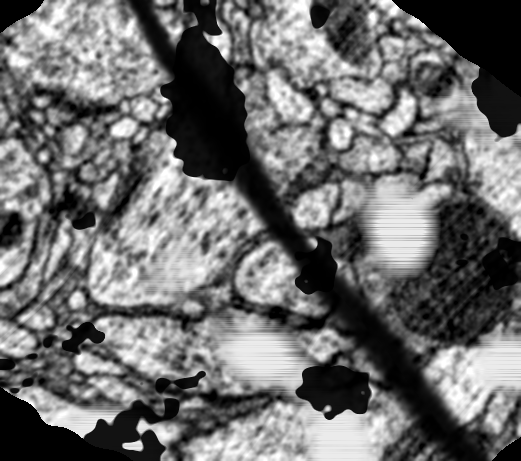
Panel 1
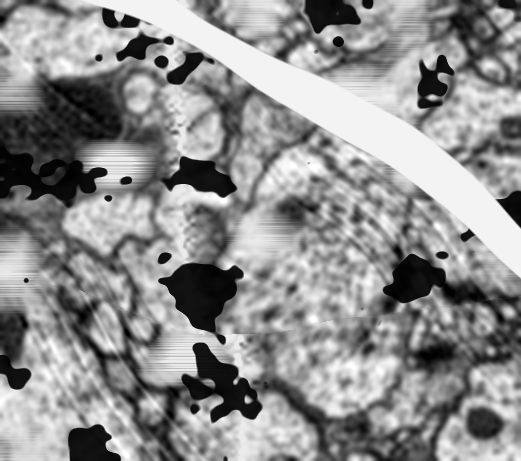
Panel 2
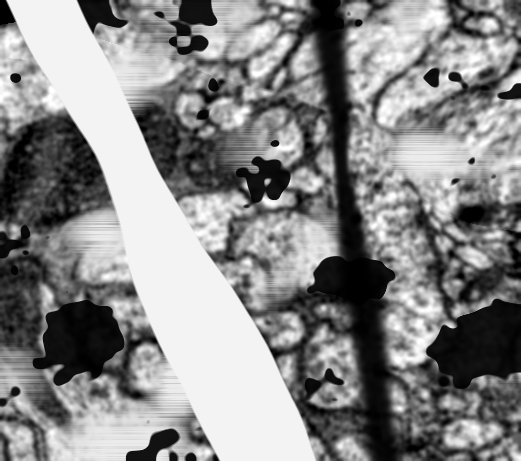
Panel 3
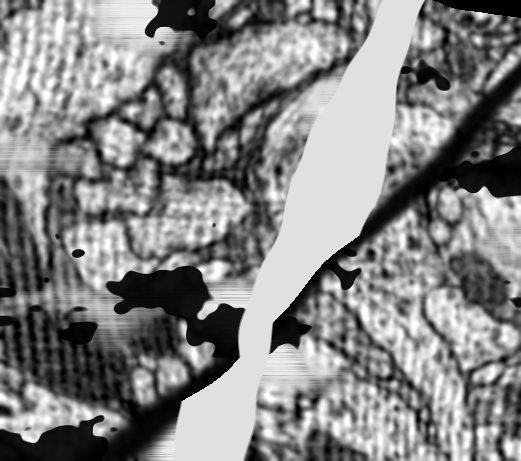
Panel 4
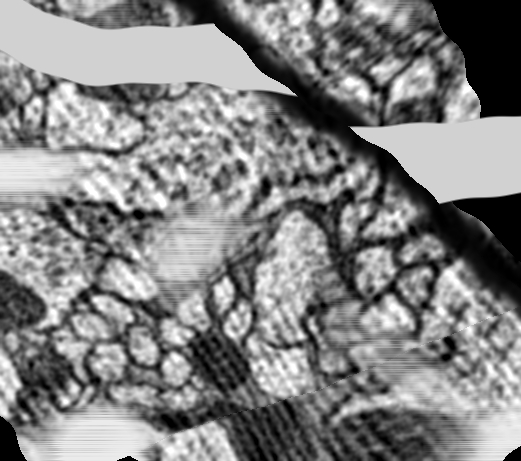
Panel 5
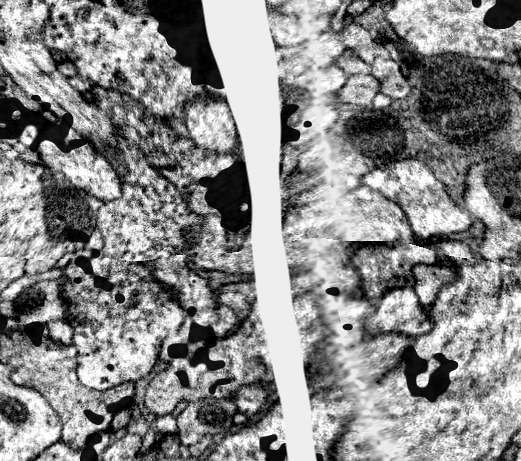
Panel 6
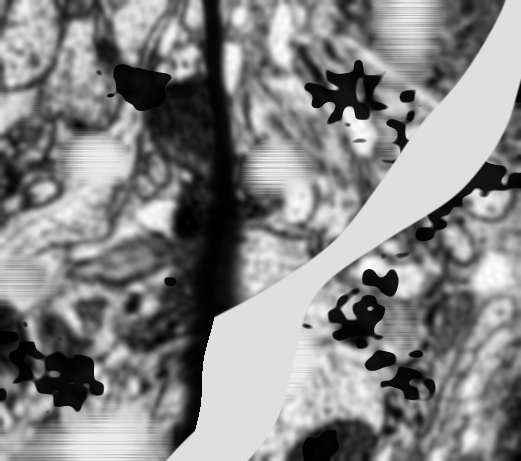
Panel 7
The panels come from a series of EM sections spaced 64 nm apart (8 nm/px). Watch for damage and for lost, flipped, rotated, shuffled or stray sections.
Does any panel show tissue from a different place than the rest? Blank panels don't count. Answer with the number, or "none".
7

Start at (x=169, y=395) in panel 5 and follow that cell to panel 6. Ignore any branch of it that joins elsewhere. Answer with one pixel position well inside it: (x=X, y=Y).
(x=393, y=85)

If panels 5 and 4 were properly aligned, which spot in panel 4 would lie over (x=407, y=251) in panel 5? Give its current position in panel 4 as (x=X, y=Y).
(x=183, y=108)

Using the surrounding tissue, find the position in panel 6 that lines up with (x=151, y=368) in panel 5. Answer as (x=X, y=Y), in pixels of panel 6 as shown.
(x=348, y=71)

